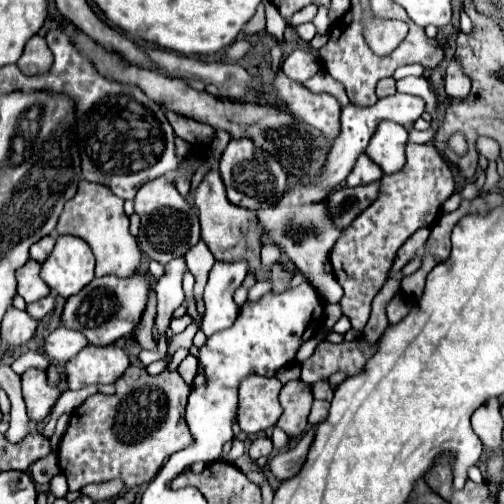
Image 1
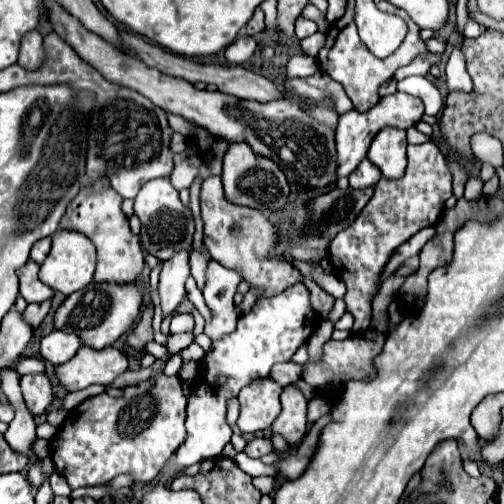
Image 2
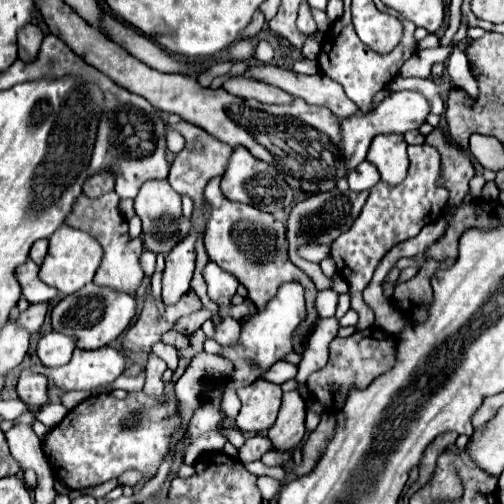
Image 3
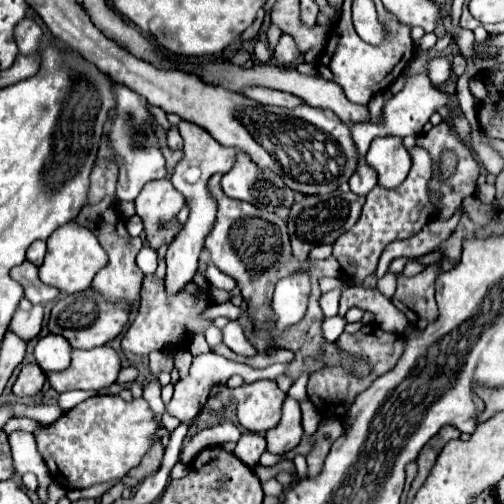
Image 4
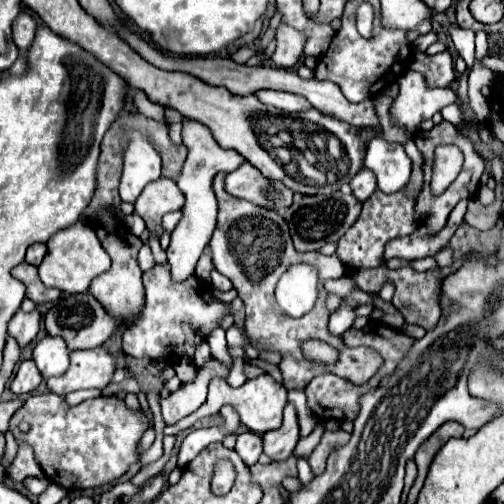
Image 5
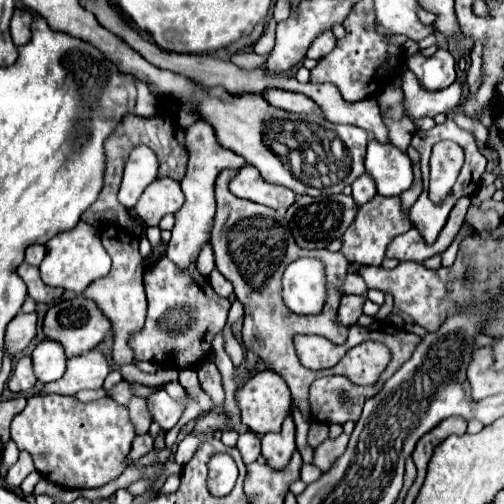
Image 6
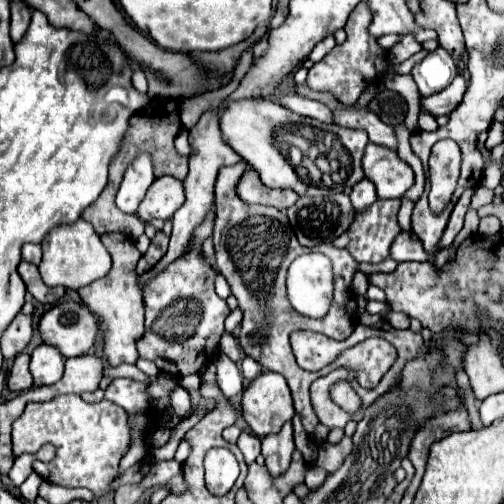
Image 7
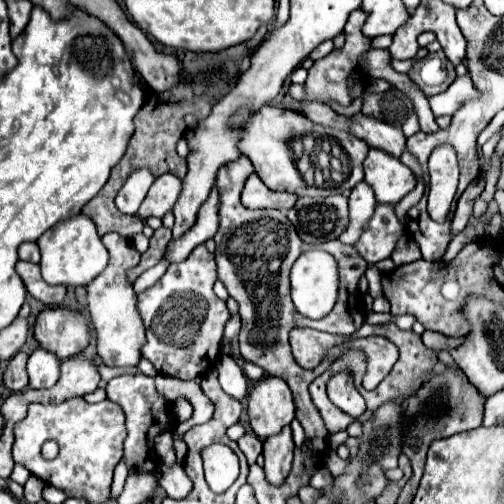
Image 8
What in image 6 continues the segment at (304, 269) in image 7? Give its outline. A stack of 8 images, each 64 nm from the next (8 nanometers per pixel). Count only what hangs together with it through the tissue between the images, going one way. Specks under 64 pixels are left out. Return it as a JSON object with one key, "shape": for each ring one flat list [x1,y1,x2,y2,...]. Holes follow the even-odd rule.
{"shape":[[298,258,282,278,284,304,294,314,318,314,326,302,326,270,318,258]]}

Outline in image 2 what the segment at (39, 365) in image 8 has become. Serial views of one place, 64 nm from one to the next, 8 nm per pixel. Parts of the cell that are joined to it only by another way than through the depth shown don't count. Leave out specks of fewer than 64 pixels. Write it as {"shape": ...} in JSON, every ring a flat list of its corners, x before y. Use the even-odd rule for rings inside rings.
{"shape":[[54,330,42,338,40,356,44,362,48,362,52,366,60,366,60,364,68,362,80,346,82,344,80,344,80,338,76,334]]}

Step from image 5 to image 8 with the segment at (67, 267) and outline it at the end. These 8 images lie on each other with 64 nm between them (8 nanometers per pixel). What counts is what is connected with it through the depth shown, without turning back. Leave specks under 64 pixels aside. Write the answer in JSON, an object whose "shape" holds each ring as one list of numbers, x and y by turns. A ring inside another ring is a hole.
{"shape":[[84,214,74,216,72,220,64,220,64,222,56,224,48,232,44,232,44,236,40,236,40,240,36,244,38,244,40,252,42,252,42,260,40,260,42,278,48,284,86,286,108,264,108,250,104,248,102,240,100,240,100,236,96,232,96,226]]}

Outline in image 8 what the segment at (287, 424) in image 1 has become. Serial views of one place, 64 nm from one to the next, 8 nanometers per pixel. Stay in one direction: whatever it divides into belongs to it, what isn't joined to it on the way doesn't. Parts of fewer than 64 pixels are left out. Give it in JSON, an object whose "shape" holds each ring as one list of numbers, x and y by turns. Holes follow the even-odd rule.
{"shape":[[290,426,282,428,280,434,264,440,264,472,266,472,266,480,274,486,280,486,290,468,292,468,292,450,294,450,294,442,292,442,292,430]]}

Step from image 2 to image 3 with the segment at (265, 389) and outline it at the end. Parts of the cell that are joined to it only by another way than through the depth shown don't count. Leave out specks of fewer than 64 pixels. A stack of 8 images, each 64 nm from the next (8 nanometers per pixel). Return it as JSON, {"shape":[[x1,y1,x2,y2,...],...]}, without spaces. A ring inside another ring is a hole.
{"shape":[[264,378,236,390,242,408,238,412,238,428,242,432,264,432,276,422,282,390]]}

